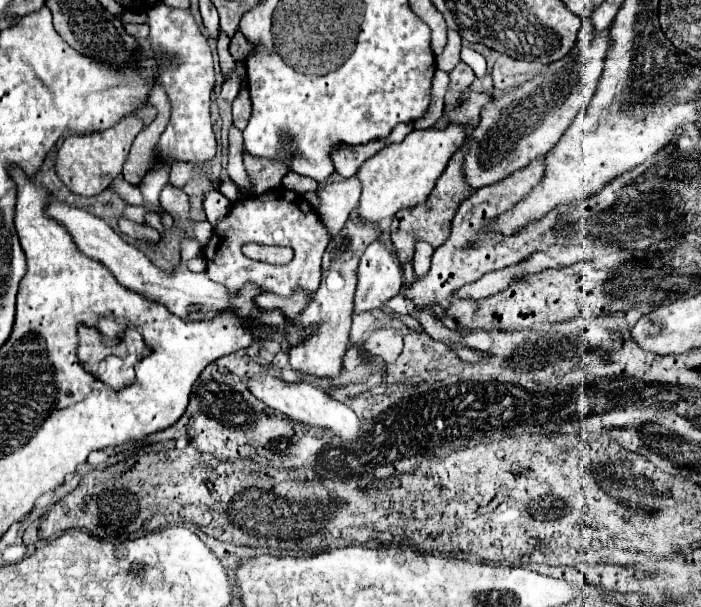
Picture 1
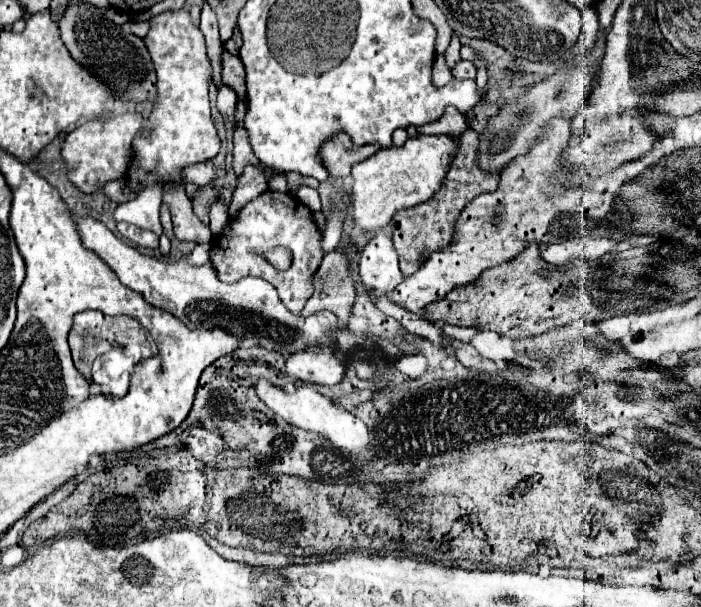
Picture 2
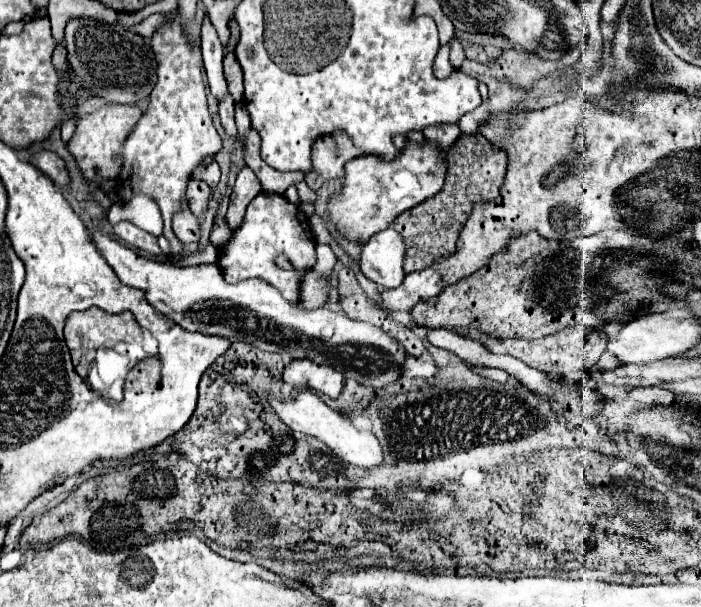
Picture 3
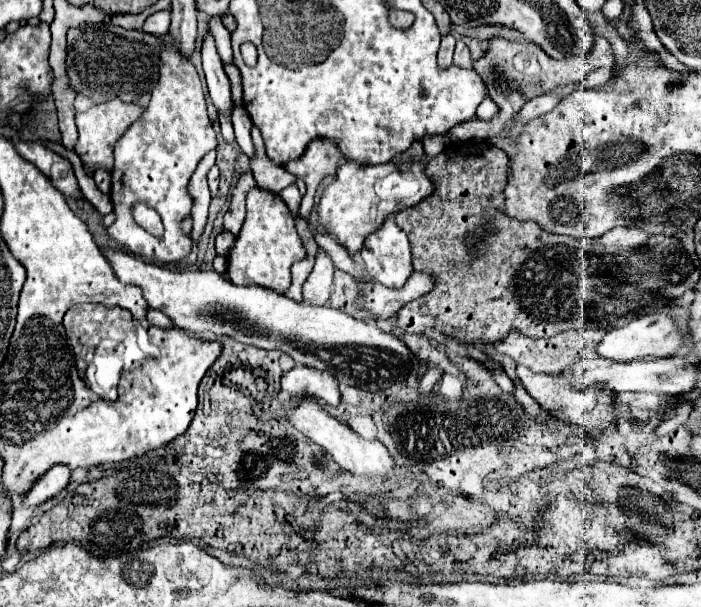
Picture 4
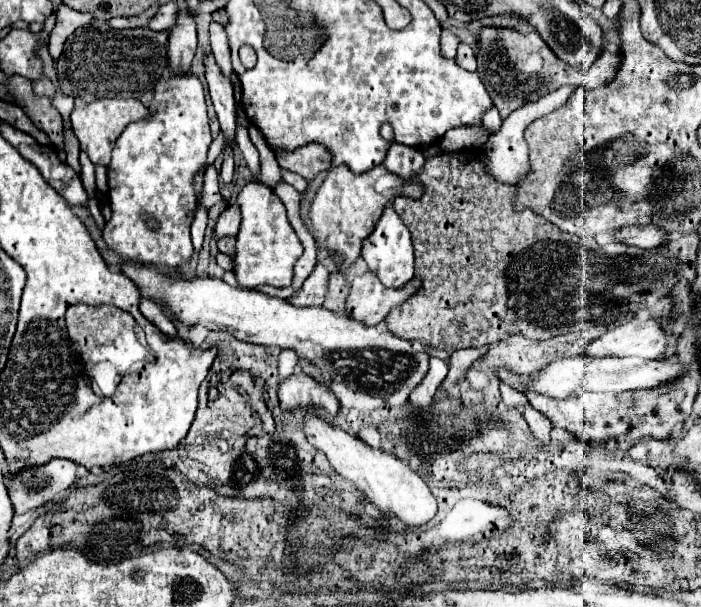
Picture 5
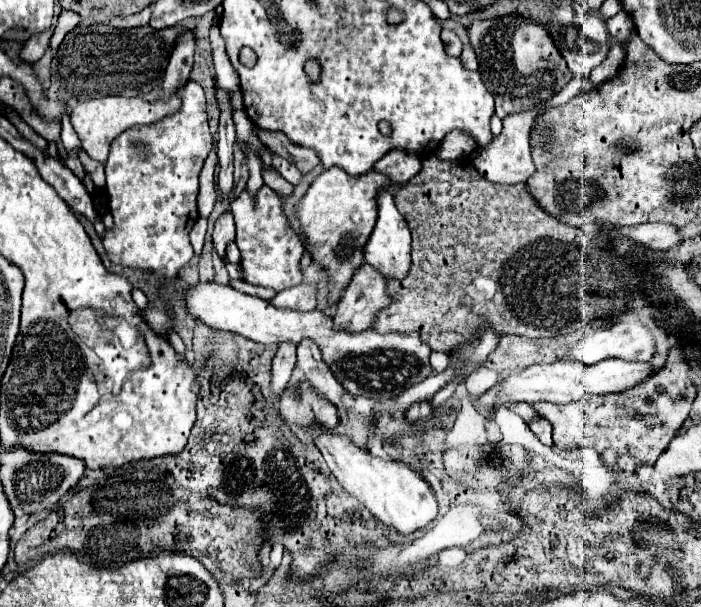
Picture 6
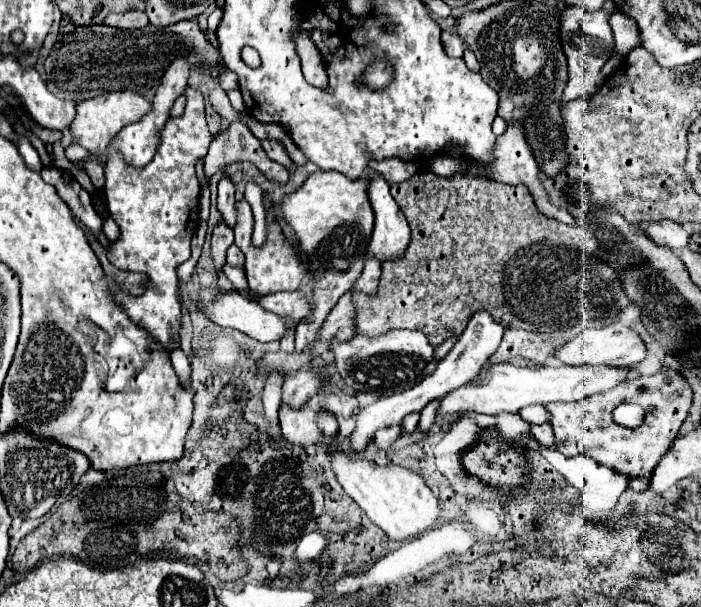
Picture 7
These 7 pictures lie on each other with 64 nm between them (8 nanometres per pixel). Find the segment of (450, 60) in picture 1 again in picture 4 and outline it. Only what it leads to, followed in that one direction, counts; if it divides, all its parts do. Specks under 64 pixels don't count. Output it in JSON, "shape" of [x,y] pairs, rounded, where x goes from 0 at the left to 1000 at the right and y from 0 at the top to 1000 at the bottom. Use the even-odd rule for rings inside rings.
{"shape":[[[662,69],[650,72],[650,86],[648,86],[648,105],[656,112],[673,112],[673,92],[670,82]]]}

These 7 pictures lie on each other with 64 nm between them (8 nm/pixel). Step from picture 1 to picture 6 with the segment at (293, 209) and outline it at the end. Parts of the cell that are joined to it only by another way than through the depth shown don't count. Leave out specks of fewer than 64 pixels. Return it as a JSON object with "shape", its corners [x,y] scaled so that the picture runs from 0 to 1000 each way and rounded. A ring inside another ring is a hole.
{"shape":[[[374,306],[362,333],[351,316],[345,316],[337,329],[328,333],[328,349],[337,362],[337,405],[345,415],[342,442],[348,465],[388,474],[394,481],[431,468],[428,428],[434,422],[434,402],[411,372],[397,320],[388,310]]]}

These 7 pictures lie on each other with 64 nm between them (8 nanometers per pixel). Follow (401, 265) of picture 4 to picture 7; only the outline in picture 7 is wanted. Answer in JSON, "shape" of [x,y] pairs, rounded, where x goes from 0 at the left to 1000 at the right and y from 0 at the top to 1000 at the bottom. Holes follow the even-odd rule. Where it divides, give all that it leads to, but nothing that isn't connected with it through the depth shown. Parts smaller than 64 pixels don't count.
{"shape":[[[534,280],[519,290],[525,300],[525,329],[534,346],[534,382],[528,395],[528,418],[534,425],[553,428],[571,422],[585,399],[585,376],[571,349],[571,339],[556,320],[553,300]]]}

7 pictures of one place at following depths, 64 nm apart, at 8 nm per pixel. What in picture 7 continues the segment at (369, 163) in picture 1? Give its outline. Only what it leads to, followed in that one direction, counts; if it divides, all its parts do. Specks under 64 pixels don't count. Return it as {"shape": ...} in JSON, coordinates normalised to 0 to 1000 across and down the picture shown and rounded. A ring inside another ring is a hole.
{"shape":[[[474,280],[442,287],[428,310],[402,326],[399,349],[422,389],[425,422],[437,448],[451,461],[445,478],[445,514],[422,540],[422,580],[428,580],[445,567],[451,544],[479,504],[482,491],[514,458],[534,372],[534,349],[522,323],[522,300],[516,293],[496,297],[491,287]]]}

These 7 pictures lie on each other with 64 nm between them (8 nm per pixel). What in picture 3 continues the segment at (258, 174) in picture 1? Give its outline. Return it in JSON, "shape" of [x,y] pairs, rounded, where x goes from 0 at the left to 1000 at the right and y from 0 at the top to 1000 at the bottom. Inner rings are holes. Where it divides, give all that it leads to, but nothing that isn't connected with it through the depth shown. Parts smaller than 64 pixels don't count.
{"shape":[[[351,273],[342,280],[331,323],[328,323],[328,339],[325,339],[325,353],[322,353],[322,369],[328,372],[328,379],[340,379],[340,372],[348,362],[351,353],[351,339],[354,333],[374,313],[365,287]]]}

